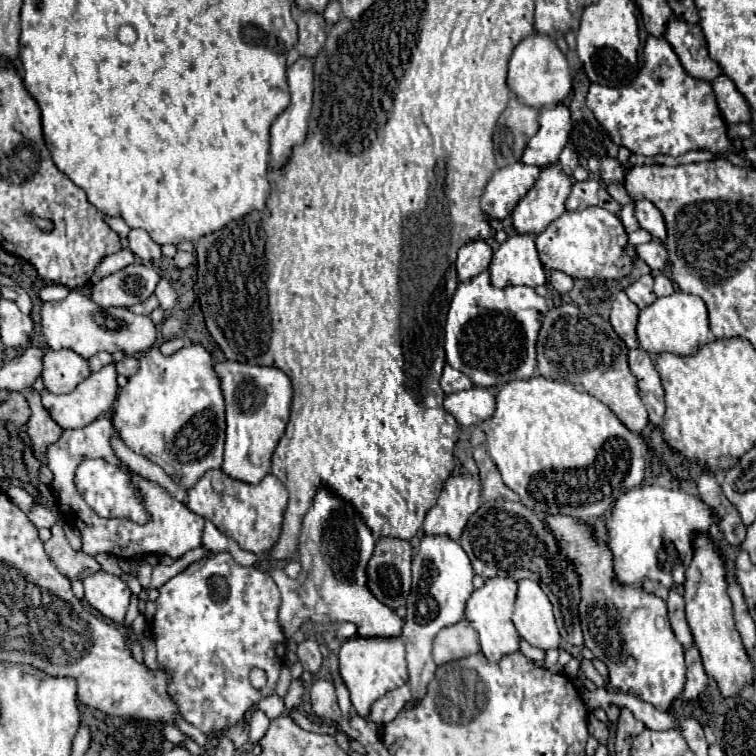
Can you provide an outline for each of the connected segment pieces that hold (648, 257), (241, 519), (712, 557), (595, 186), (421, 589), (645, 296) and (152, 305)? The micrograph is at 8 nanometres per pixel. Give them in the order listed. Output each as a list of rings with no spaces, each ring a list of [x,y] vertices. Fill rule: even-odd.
[[[651,240],[647,244],[639,244],[637,246],[637,254],[639,254],[639,258],[643,262],[647,262],[647,266],[651,270],[663,270],[669,264],[667,248],[657,240]]]
[[[213,470],[207,472],[189,490],[187,506],[205,520],[211,520],[225,536],[233,538],[243,550],[263,554],[269,552],[281,536],[287,500],[289,494],[285,486],[273,474],[267,474],[259,484],[247,484],[227,476],[223,470]]]
[[[701,534],[693,540],[695,556],[691,566],[687,568],[687,580],[685,580],[685,612],[687,622],[693,632],[695,646],[701,652],[703,666],[709,678],[715,680],[719,692],[723,698],[731,698],[741,694],[741,690],[755,680],[755,666],[751,658],[747,656],[747,650],[741,642],[741,636],[735,628],[731,600],[727,596],[727,582],[725,582],[725,568],[723,558],[717,546],[711,542],[709,536]]]
[[[597,180],[575,182],[565,206],[567,206],[567,210],[581,210],[581,208],[589,208],[589,206],[599,206],[599,208],[605,208],[613,214],[621,212],[621,204],[615,202],[609,196],[605,184],[597,182]]]
[[[447,536],[421,538],[419,550],[413,556],[413,584],[411,594],[407,598],[407,616],[401,632],[401,642],[405,644],[409,664],[409,688],[413,704],[417,704],[425,696],[427,684],[435,676],[437,664],[431,656],[431,642],[441,628],[455,624],[463,618],[465,600],[469,598],[469,592],[473,592],[471,578],[471,562],[457,542],[449,540]]]
[[[645,274],[641,276],[637,282],[633,282],[631,286],[625,288],[625,294],[631,302],[635,302],[639,308],[649,306],[657,296],[653,294],[653,276]]]
[[[151,296],[149,300],[145,300],[145,302],[141,302],[141,304],[133,304],[129,310],[131,310],[131,312],[135,312],[135,314],[151,314],[157,306],[159,306],[157,298],[155,298],[155,296]]]

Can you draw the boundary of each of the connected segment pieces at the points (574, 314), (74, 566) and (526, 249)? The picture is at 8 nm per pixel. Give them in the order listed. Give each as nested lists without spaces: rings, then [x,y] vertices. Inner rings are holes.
[[[575,304],[551,308],[537,338],[537,370],[545,378],[583,386],[583,392],[609,406],[629,430],[641,432],[647,426],[647,412],[627,366],[627,346],[601,316],[585,316]]]
[[[61,520],[55,522],[51,528],[51,540],[45,542],[45,552],[53,560],[53,564],[67,576],[67,578],[79,578],[83,580],[89,574],[95,574],[99,570],[99,564],[95,558],[85,556],[83,552],[75,552],[65,538],[65,532],[61,528]]]
[[[513,234],[509,236],[493,254],[491,266],[491,282],[493,286],[539,286],[545,284],[545,266],[539,260],[535,250],[535,234]]]

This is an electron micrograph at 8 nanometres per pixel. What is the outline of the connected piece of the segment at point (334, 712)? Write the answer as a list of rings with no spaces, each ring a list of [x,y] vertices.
[[[317,678],[309,688],[309,700],[317,718],[337,722],[341,718],[341,710],[337,706],[337,694],[329,680]]]

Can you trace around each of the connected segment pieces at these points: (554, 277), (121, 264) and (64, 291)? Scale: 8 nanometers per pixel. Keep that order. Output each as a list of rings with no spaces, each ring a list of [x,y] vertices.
[[[557,270],[551,272],[549,282],[551,282],[551,286],[553,286],[557,292],[561,292],[561,294],[567,294],[567,292],[573,288],[573,278],[567,276],[567,274],[563,274],[563,272],[557,272]]]
[[[127,248],[127,250],[119,250],[117,254],[105,256],[105,258],[99,262],[99,266],[95,268],[95,272],[93,272],[93,276],[91,276],[91,284],[97,284],[97,282],[103,280],[105,276],[115,274],[115,272],[127,268],[129,264],[133,264],[133,260],[135,260],[135,256],[133,256],[133,252],[131,252],[129,248]]]
[[[45,286],[41,292],[39,292],[39,298],[43,300],[43,302],[47,302],[47,300],[63,300],[65,296],[69,294],[69,288],[65,288],[65,286]]]

